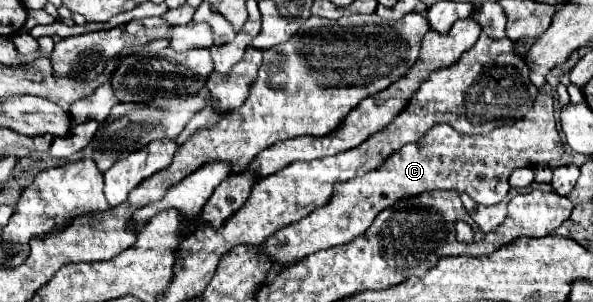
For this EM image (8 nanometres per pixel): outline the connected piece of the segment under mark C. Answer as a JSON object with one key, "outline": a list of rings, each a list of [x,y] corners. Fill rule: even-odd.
{"outline":[[[538,93],[533,108],[525,118],[515,120],[513,124],[503,124],[485,136],[467,136],[459,134],[449,124],[437,124],[419,142],[405,144],[405,148],[393,152],[393,156],[385,158],[385,162],[373,172],[337,184],[335,196],[329,204],[317,208],[317,212],[311,212],[303,220],[277,230],[263,242],[265,254],[273,260],[273,268],[261,286],[273,284],[275,276],[289,264],[313,252],[327,250],[361,236],[371,226],[375,216],[393,206],[397,200],[431,190],[457,190],[459,194],[469,194],[483,206],[501,202],[509,192],[509,172],[521,166],[535,166],[543,162],[553,164],[563,156],[565,148],[559,140],[553,103],[551,96]]]}

